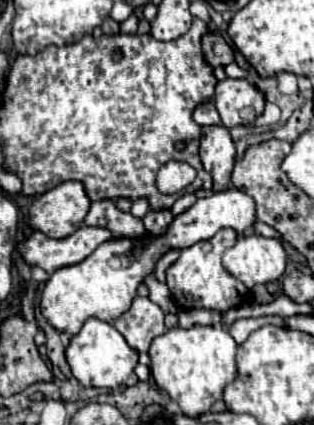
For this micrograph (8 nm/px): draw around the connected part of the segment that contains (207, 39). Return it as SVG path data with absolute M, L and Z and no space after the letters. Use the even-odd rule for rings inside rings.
M208 31L204 37L202 37L202 51L204 51L204 57L206 57L206 61L212 65L212 67L224 67L224 65L228 65L228 63L232 63L234 61L234 53L232 53L232 49L228 47L228 43L220 37L220 35L216 35L216 33L212 33L212 31Z

